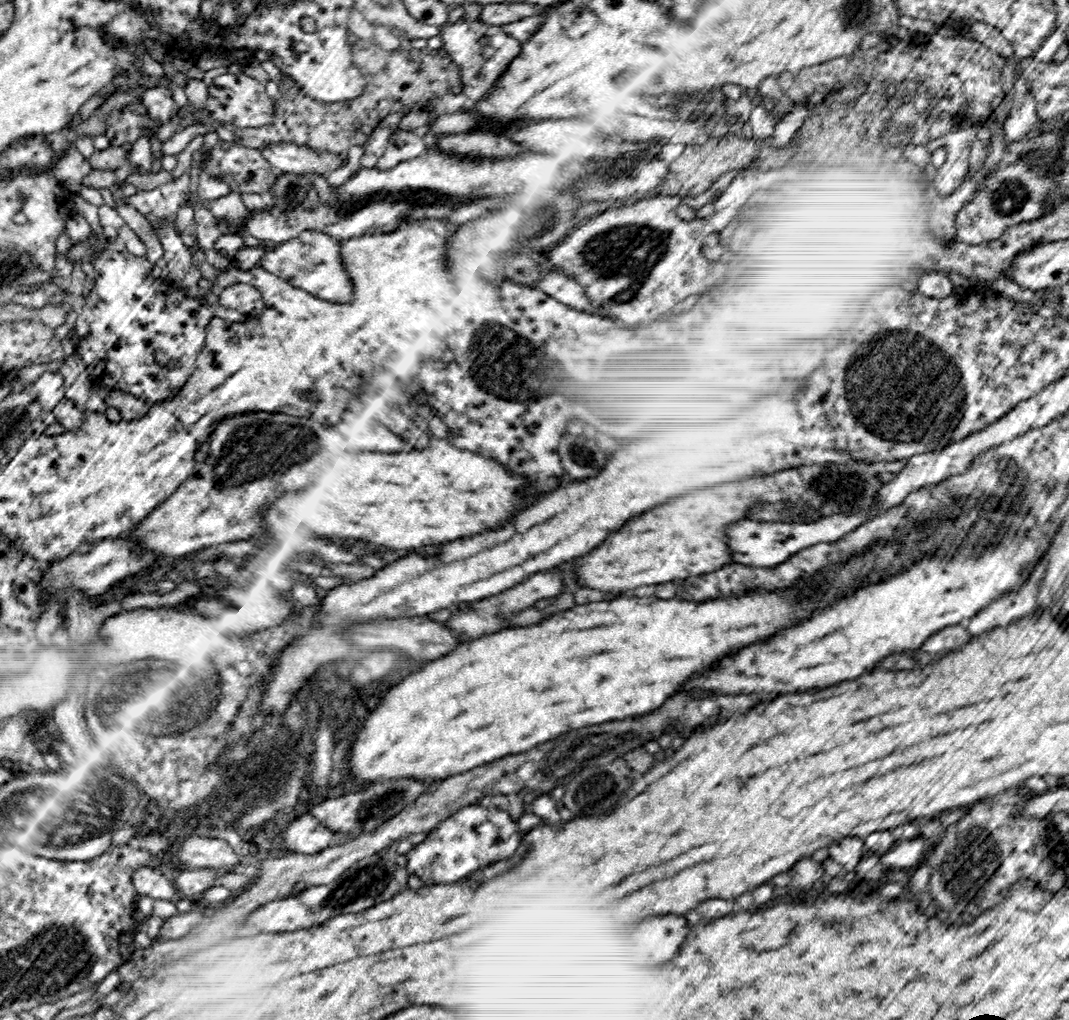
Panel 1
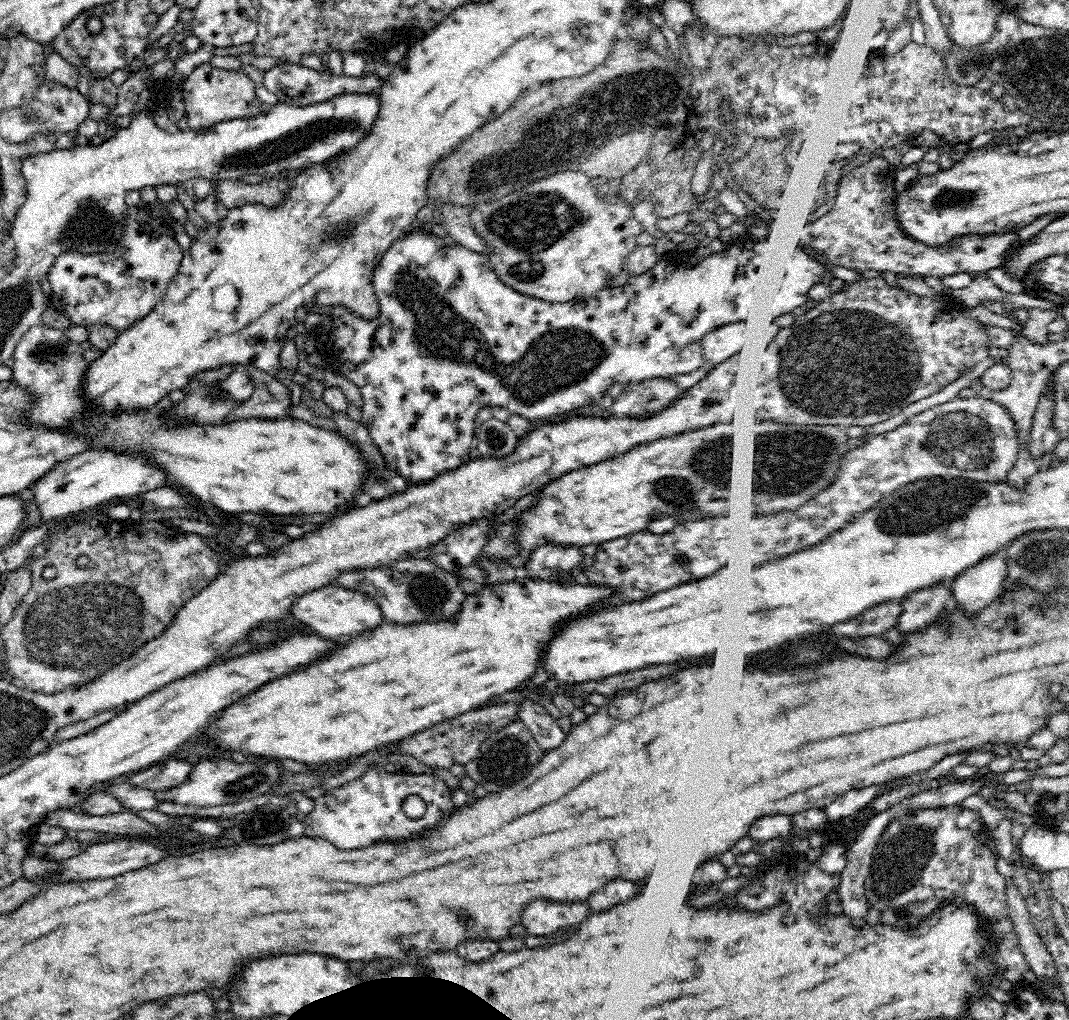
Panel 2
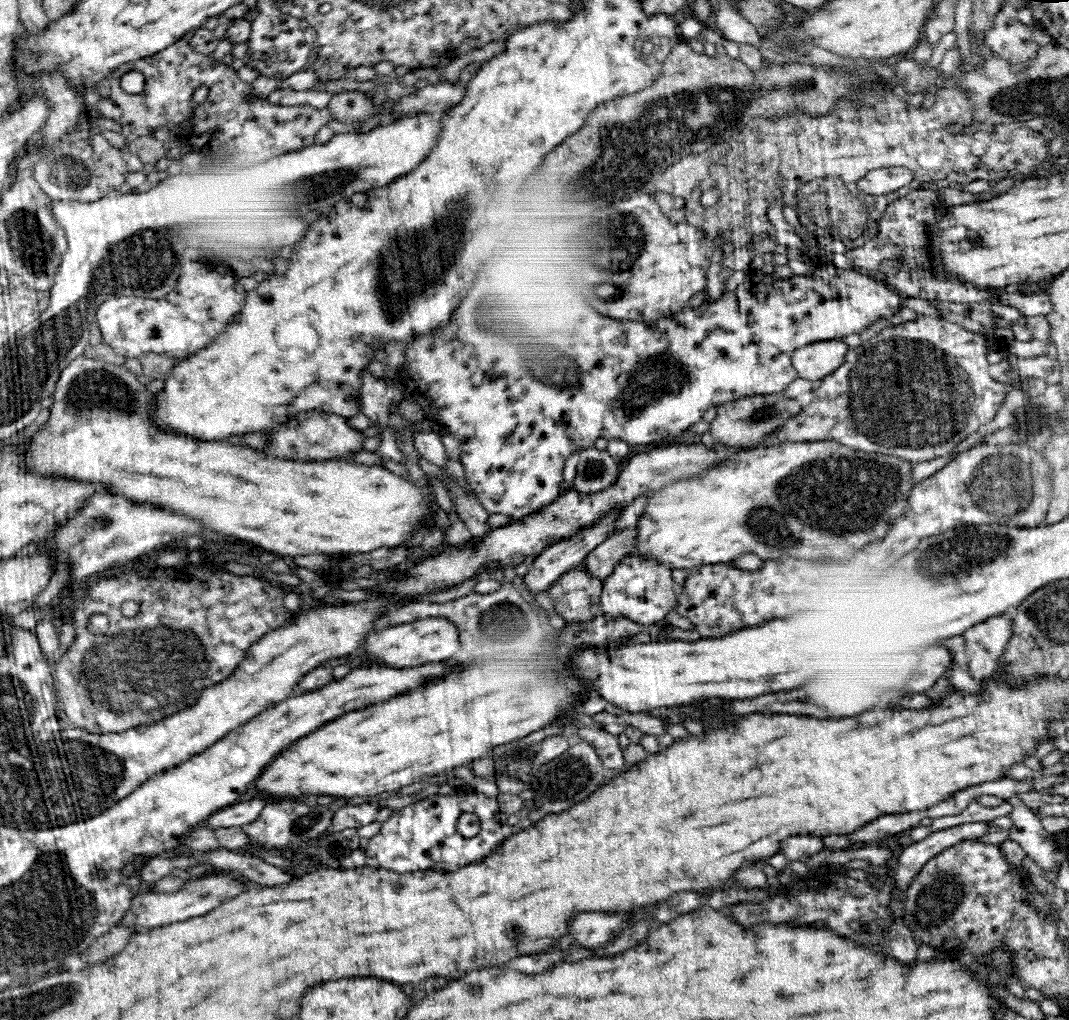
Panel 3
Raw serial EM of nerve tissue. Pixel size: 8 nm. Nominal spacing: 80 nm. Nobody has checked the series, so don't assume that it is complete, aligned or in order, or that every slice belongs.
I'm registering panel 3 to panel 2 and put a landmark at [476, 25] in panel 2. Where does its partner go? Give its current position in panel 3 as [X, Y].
[547, 37]

